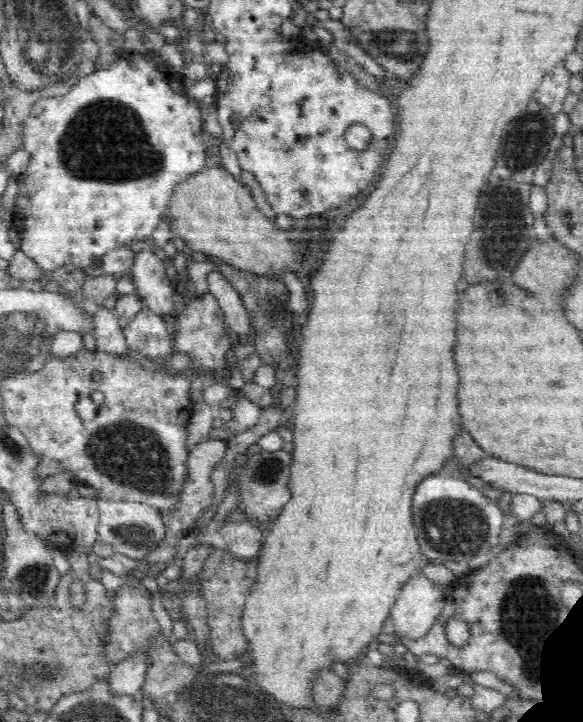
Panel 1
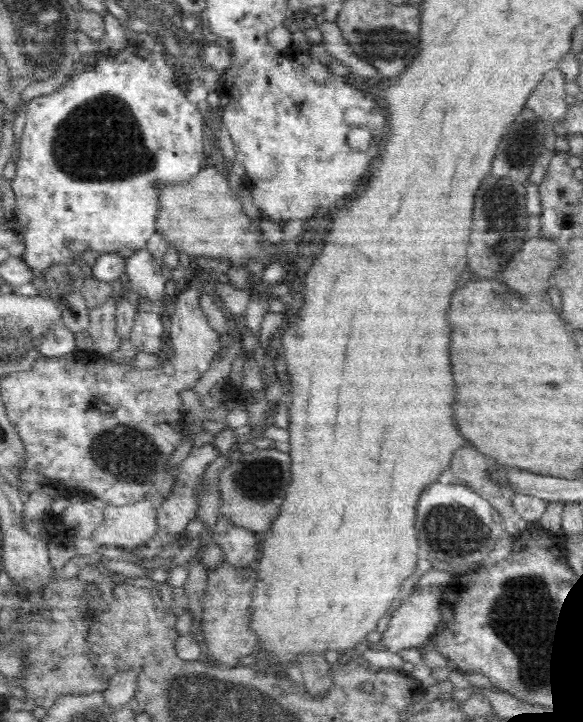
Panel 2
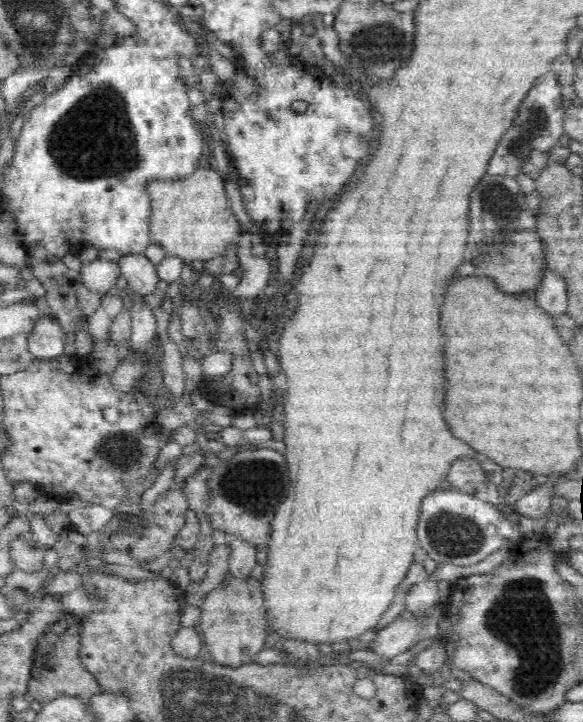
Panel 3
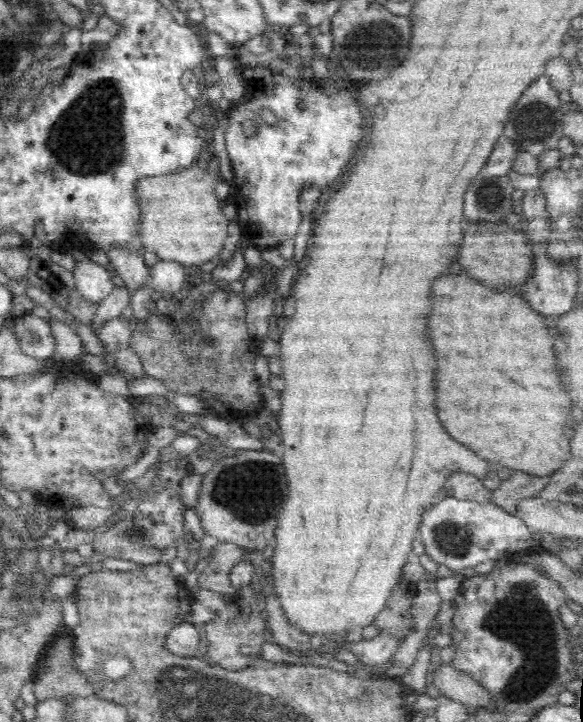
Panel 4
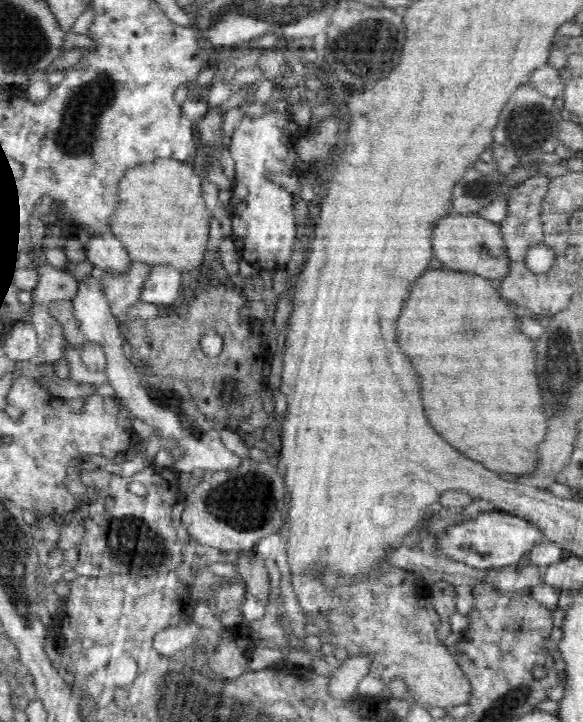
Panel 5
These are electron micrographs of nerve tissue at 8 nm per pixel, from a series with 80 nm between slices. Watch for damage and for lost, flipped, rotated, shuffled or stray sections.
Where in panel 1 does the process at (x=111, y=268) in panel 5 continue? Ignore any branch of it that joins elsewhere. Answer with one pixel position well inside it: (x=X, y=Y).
(x=148, y=272)

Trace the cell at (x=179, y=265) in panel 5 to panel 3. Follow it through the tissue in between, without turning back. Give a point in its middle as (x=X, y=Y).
(x=192, y=219)

